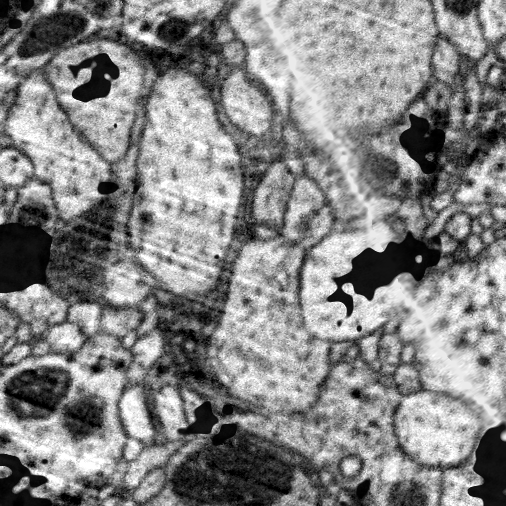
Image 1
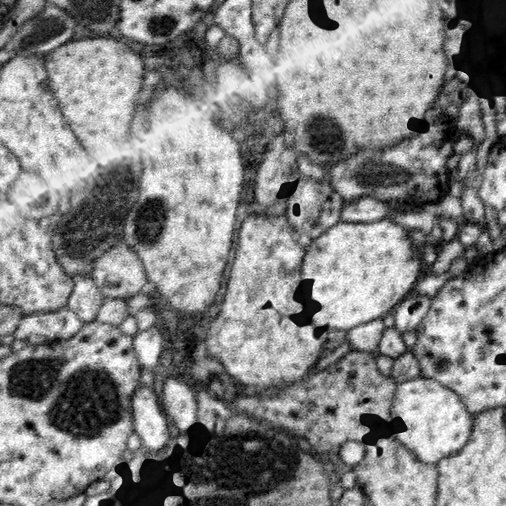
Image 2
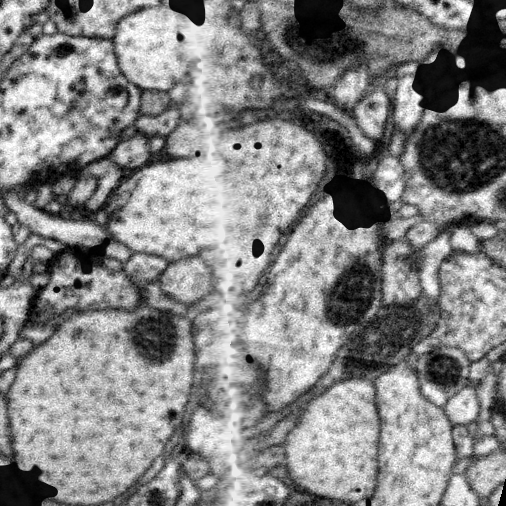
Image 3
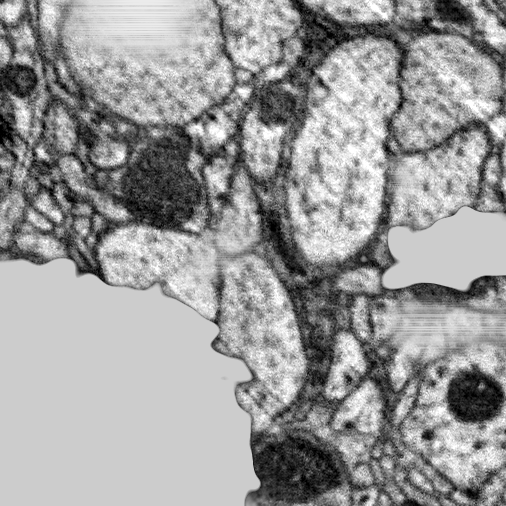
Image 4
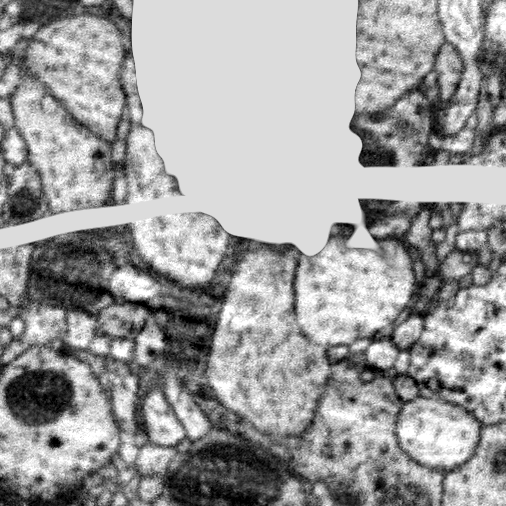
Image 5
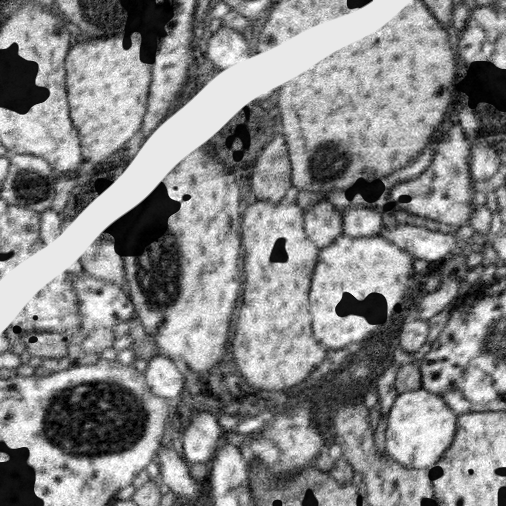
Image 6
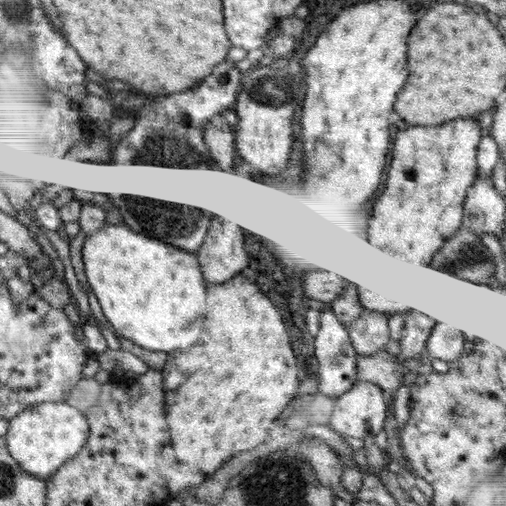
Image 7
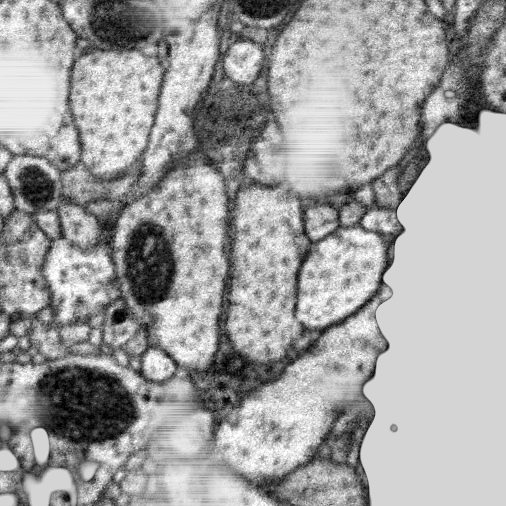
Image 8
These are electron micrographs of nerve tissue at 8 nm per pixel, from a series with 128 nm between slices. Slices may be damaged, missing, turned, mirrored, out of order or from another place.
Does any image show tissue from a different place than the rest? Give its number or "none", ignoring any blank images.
none

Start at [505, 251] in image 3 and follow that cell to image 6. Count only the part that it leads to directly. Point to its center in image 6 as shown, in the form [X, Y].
[42, 345]

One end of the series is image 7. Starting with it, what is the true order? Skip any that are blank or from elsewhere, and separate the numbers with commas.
7, 4, 5, 1, 2, 3, 6, 8

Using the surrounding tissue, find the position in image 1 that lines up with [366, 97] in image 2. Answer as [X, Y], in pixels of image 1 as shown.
[355, 93]

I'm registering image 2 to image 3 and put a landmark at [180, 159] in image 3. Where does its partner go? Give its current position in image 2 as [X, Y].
[363, 322]

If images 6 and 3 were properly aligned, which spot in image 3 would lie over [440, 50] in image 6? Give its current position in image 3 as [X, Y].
[14, 402]

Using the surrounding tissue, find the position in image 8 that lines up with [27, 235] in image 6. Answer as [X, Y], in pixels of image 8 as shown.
[34, 244]

